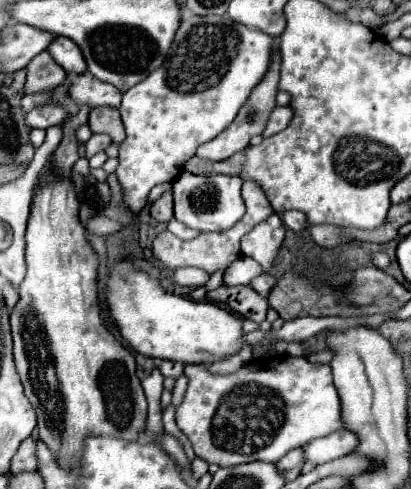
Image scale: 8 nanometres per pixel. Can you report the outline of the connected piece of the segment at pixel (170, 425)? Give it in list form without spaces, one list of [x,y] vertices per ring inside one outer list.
[[[172,405],[164,411],[164,419],[162,419],[162,421],[164,421],[164,431],[170,433],[170,435],[174,435],[174,437],[182,443],[188,459],[194,459],[196,455],[194,455],[194,451],[192,451],[192,445],[188,443],[188,437],[178,429],[178,425],[176,425],[176,421],[174,421],[174,407],[172,407]]]

